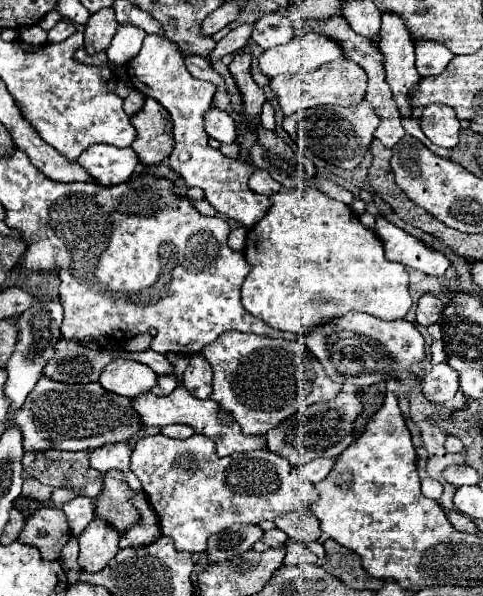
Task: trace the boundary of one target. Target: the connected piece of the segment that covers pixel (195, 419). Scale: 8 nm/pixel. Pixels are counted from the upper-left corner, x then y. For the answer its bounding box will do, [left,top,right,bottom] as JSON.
[133,387,265,457]

